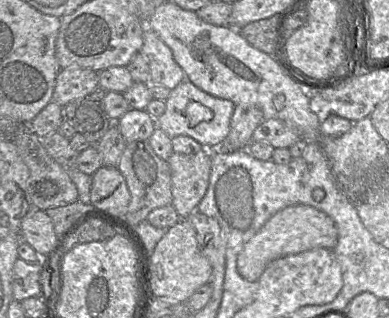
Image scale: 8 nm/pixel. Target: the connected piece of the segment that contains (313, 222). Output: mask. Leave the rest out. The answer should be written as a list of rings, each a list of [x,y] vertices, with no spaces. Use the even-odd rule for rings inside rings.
[[[308,205],[288,206],[274,214],[263,227],[247,241],[237,257],[237,271],[249,282],[256,282],[267,265],[278,258],[315,248],[333,249],[338,240],[334,221],[324,212]]]

